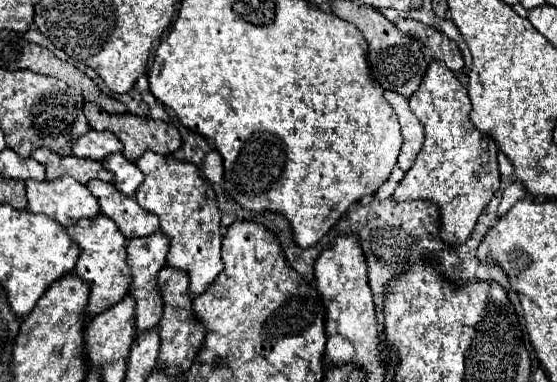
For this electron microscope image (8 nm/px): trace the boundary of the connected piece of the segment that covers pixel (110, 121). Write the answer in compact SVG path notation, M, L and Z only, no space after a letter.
M85 101L85 105L83 105L83 113L85 113L91 129L95 129L95 131L111 131L111 133L117 135L117 139L123 143L123 157L127 161L131 161L131 163L135 163L145 151L153 151L157 155L169 157L175 151L179 151L179 147L181 147L179 131L171 123L155 121L155 119L149 119L149 117L137 117L137 115L131 115L131 113L109 115L99 105L89 103L89 101Z

